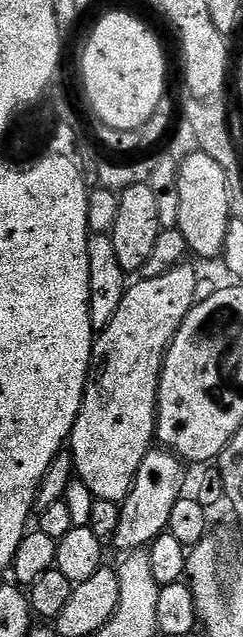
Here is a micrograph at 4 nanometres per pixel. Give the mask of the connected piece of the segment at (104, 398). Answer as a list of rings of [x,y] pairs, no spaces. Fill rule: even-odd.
[[[185,261],[165,275],[153,279],[144,277],[141,283],[133,287],[131,284],[124,292],[122,305],[118,305],[118,313],[114,313],[114,321],[110,321],[110,325],[106,325],[106,329],[95,336],[88,385],[84,389],[84,400],[70,436],[70,454],[75,474],[97,499],[123,504],[124,498],[136,484],[136,474],[142,461],[153,450],[156,439],[156,398],[164,352],[178,333],[188,310],[198,302],[198,276],[190,264]]]

